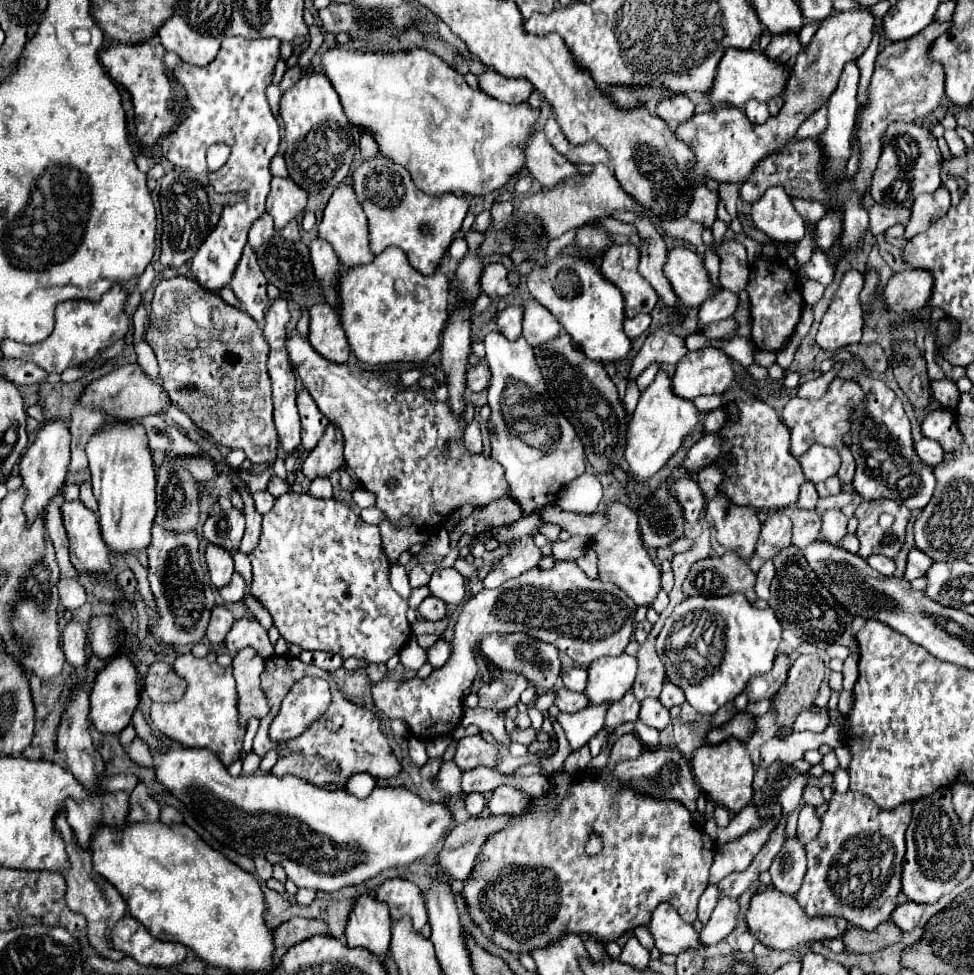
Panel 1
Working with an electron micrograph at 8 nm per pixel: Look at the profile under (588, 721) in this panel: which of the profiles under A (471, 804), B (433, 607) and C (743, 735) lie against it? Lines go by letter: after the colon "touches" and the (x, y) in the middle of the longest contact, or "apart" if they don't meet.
A: apart
B: apart
C: apart

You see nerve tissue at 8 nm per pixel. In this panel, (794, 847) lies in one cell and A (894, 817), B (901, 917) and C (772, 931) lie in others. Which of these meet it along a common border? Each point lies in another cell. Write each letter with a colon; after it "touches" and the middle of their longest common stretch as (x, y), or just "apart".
A: touches (805, 870)
B: apart
C: touches (784, 892)

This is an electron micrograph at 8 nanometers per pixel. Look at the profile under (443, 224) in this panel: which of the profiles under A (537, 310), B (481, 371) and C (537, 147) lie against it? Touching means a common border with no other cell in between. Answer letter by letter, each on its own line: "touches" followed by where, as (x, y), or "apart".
A: apart
B: apart
C: apart

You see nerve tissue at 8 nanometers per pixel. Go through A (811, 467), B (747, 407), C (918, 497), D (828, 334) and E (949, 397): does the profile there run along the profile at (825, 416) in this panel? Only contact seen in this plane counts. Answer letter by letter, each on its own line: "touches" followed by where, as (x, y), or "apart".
A: touches (830, 448)
B: touches (789, 435)
C: touches (860, 406)
D: apart
E: apart

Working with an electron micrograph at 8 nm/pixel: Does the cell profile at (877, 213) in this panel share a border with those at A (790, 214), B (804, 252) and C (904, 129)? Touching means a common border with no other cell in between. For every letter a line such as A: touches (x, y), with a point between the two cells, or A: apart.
A: apart
B: apart
C: touches (893, 206)

